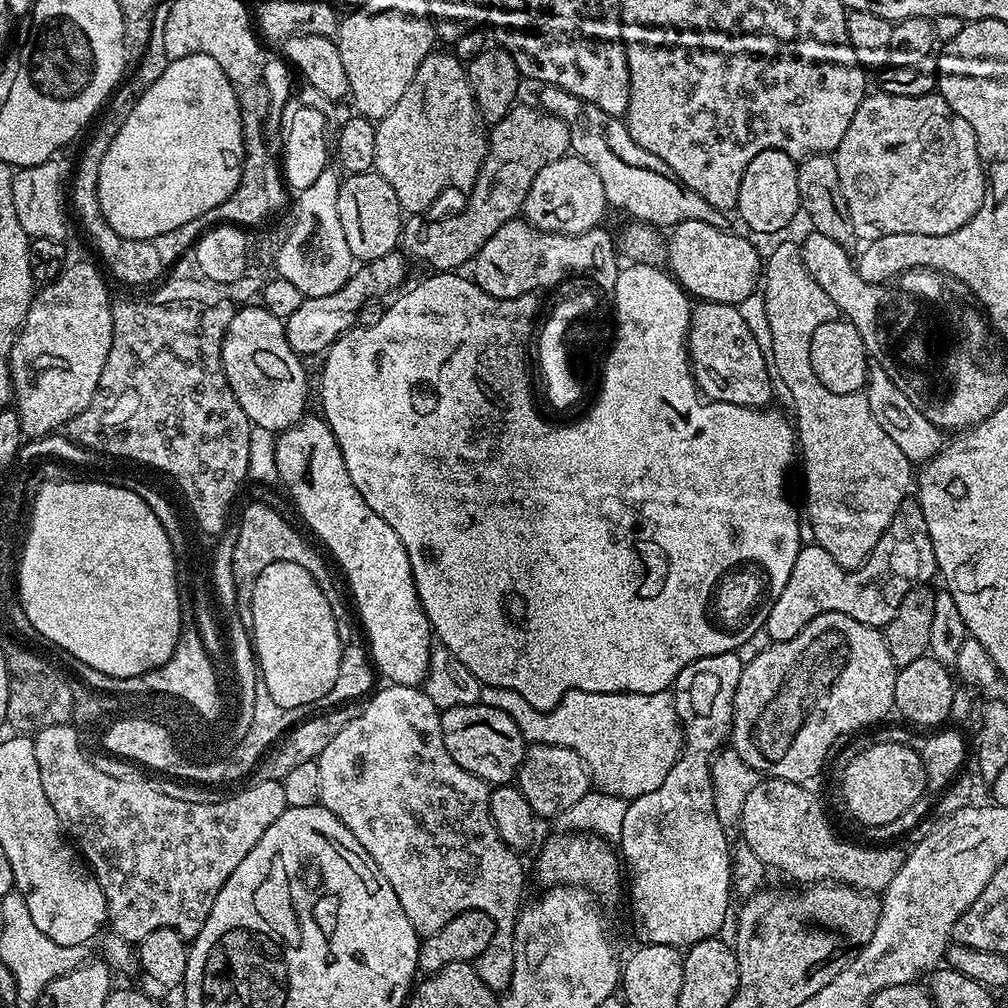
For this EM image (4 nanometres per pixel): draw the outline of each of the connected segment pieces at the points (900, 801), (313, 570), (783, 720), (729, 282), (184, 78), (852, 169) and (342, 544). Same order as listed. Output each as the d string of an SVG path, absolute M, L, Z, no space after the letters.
M881 739L880 744L872 744L848 760L844 768L844 781L840 788L844 791L844 804L848 812L860 824L880 828L900 820L929 791L926 766L922 758L910 746L895 744Z
M252 504L241 516L238 516L240 529L238 530L238 542L235 543L234 558L234 590L236 591L235 623L241 624L248 620L248 588L254 589L254 582L270 562L298 562L318 582L318 586L330 583L334 579L334 573L328 569L329 561L319 556L298 533L292 529L292 524L284 516L279 516L272 508L264 504Z
M827 612L818 618L814 618L808 623L800 633L794 635L789 641L774 642L768 649L758 654L754 662L743 665L741 670L741 680L738 682L736 697L733 700L733 722L730 737L730 748L739 754L743 763L760 772L765 777L773 780L789 780L795 784L812 782L816 775L824 768L824 759L828 756L828 751L835 746L836 740L843 736L848 736L851 732L856 732L859 728L864 728L867 724L876 724L889 711L893 711L894 705L894 682L896 681L897 667L890 658L890 650L886 650L884 633L881 629L871 628L846 614L837 612Z
M697 220L682 222L671 229L666 264L689 297L700 302L709 300L738 306L757 291L762 280L762 256L756 253L747 235L735 236L728 231L727 227L710 226L710 222Z
M190 54L186 58L169 60L166 70L162 70L162 75L158 77L158 82L154 82L150 90L142 93L134 102L134 110L126 114L126 122L122 122L122 130L114 134L114 142L110 142L110 150L106 150L105 156L102 157L102 166L98 169L98 202L106 222L110 222L110 230L118 230L122 238L139 240L158 238L170 230L178 230L178 226L186 226L186 222L194 222L194 218L206 214L206 210L214 210L214 206L222 206L222 202L226 202L226 198L230 198L230 194L234 194L234 190L240 184L243 161L242 114L238 106L238 98L234 94L234 86L230 78L226 78L222 66L214 62L214 58L210 58L208 54Z
M879 90L873 92L873 96L872 93L865 95L854 114L854 122L850 122L850 130L846 130L846 138L842 138L842 142L834 153L838 166L838 182L842 182L842 194L846 194L846 210L850 210L850 222L854 222L856 240L867 242L886 238L886 234L941 236L966 226L966 222L970 222L970 218L974 218L974 214L982 206L986 191L986 169L980 162L976 135L974 130L970 130L970 122L966 122L966 118L958 118L958 114L954 114L954 110L950 110L950 106L939 94L919 96L918 98L898 98L894 94L886 94Z
M305 415L293 428L275 437L279 483L288 487L309 530L332 551L331 559L340 563L356 599L360 620L368 631L366 648L375 671L393 684L423 685L434 647L434 633L414 586L410 558L398 534L366 506L366 498L350 482L342 450L328 421L316 416Z

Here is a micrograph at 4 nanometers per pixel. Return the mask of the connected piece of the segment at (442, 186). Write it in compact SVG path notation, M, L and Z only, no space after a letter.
M451 51L429 52L422 66L418 66L410 86L406 86L406 94L398 98L398 106L394 106L394 110L390 110L390 114L383 116L376 124L374 171L390 182L405 213L420 214L416 212L426 211L447 188L471 189L487 153L486 132L480 114L476 111L476 99L472 97L465 65Z

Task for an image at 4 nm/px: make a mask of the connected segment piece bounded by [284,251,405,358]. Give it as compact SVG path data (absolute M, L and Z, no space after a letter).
M395 251L377 260L361 263L334 294L326 294L322 298L305 298L302 306L298 306L298 310L294 310L294 314L290 314L290 318L284 321L284 333L294 351L301 358L316 355L319 357L327 353L329 346L357 323L358 313L363 304L384 298L380 296L386 295L387 292L395 293L401 287L399 284L404 280L403 259L405 260L405 257L399 251Z

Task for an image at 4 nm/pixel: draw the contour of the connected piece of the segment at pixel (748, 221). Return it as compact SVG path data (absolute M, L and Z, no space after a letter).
M762 150L762 154L750 158L746 170L742 174L742 186L738 186L738 202L735 211L740 212L740 220L749 228L747 231L752 232L780 232L792 219L795 218L796 212L801 211L800 195L798 194L798 164L793 160L790 154L782 150Z

